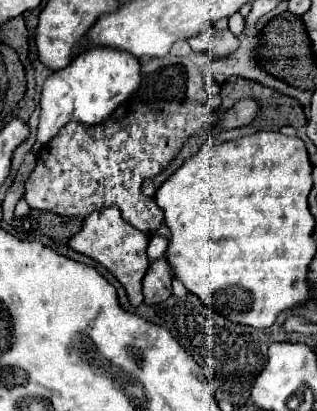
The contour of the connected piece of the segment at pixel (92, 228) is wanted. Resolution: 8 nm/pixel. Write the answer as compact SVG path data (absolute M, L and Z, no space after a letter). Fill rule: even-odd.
M106 207L102 211L94 211L92 215L88 215L84 219L82 229L68 241L70 249L98 261L100 265L104 265L126 289L126 295L130 299L130 303L136 307L142 303L142 277L148 269L148 257L146 257L146 247L148 247L148 235L144 235L142 231L134 229L132 225L128 225L126 221L122 221L122 215L116 207Z

